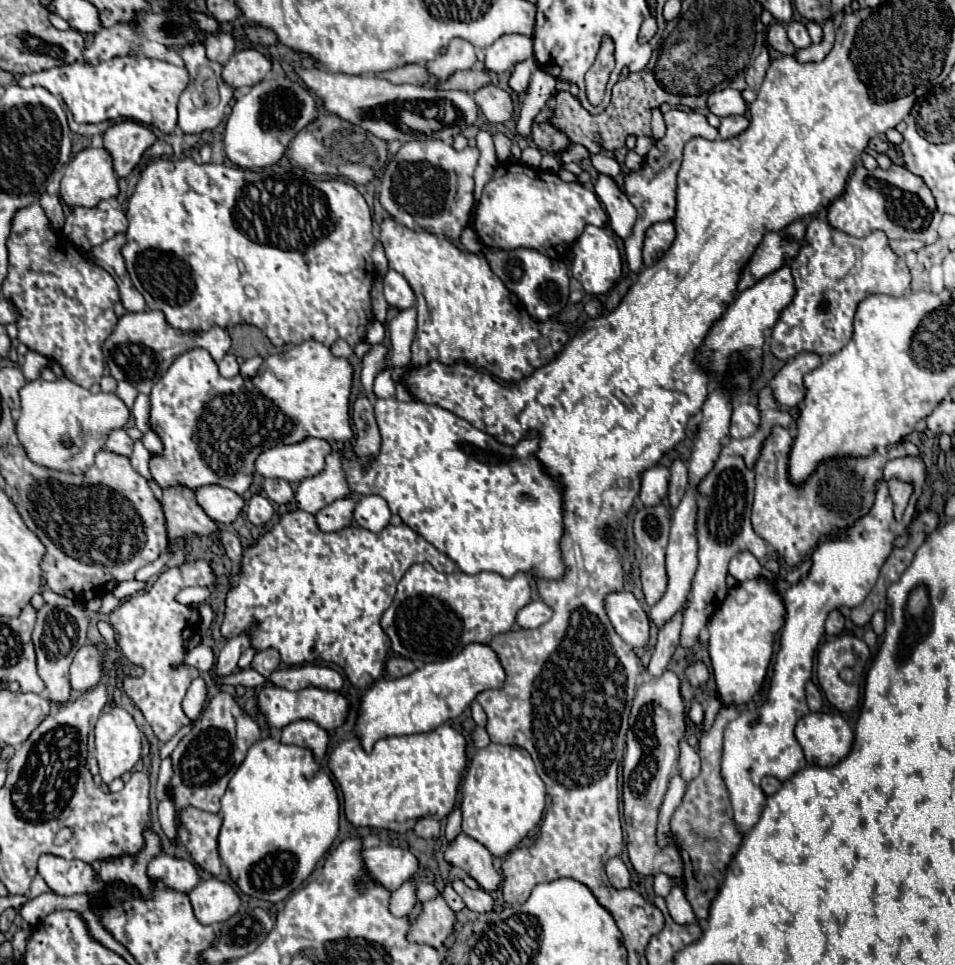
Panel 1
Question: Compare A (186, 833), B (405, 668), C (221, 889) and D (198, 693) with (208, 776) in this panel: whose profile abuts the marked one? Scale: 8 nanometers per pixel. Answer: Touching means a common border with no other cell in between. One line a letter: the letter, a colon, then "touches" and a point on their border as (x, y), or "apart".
A: touches (198, 809)
B: apart
C: apart
D: touches (201, 711)

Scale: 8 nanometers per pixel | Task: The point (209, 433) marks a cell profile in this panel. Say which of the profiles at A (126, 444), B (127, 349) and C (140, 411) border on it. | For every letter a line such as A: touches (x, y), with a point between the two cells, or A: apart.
A: apart
B: touches (180, 355)
C: touches (149, 411)

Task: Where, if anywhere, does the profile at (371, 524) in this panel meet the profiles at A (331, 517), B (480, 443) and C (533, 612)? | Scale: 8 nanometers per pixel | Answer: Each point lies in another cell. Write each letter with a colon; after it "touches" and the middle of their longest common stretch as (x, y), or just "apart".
A: touches (354, 507)
B: touches (380, 497)
C: apart

